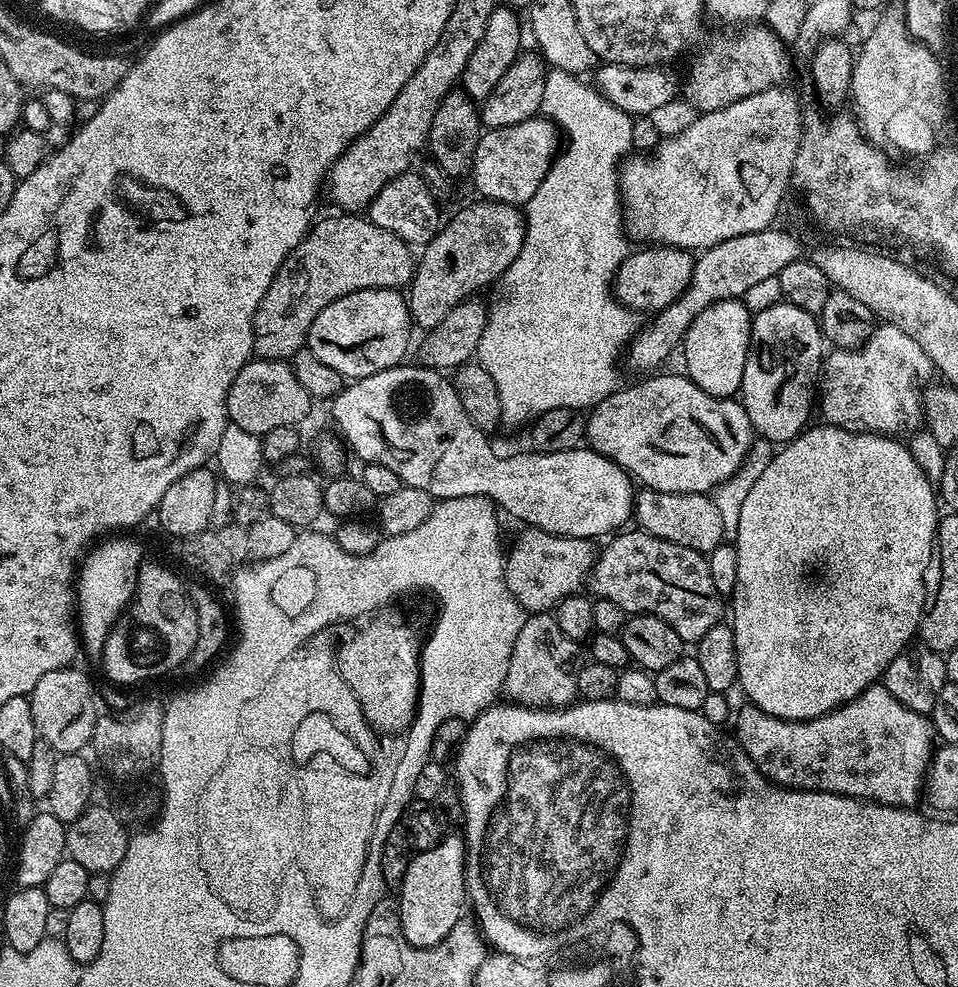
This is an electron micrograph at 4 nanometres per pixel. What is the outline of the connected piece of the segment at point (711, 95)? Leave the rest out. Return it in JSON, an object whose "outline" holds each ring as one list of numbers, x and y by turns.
{"outline":[[748,26,737,36,732,36,729,40,716,40,696,61,692,64,692,69,688,72,688,81,685,79,682,84,682,96,685,96,690,103,696,107,697,113,713,112,719,108,725,108,735,102,746,98,750,94,758,94,762,90,783,85,784,80,792,72,792,60,789,49,783,40,779,40,772,33,772,29,767,26]]}

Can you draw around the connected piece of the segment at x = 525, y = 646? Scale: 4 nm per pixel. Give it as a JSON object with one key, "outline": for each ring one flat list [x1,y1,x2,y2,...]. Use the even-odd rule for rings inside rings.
{"outline":[[547,612,529,615,522,630,518,630,518,638,514,638,510,666,506,666,503,695,511,703,524,704,528,708,563,708,573,703,578,696,576,648,577,641,566,638,566,634,558,630,555,615]]}

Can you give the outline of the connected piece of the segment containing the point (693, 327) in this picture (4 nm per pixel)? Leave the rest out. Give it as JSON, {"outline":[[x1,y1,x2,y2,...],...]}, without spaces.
{"outline":[[738,299,714,302,714,306,706,306,706,310,690,322,690,330,686,330,682,341,683,371,689,380,706,390,706,394,732,398,739,393,752,345,752,318,753,313,743,299]]}

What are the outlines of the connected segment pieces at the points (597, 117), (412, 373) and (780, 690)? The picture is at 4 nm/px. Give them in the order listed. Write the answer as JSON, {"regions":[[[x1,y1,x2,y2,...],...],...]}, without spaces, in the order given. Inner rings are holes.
{"regions":[[[552,68,549,71,548,77,546,78,546,90,542,93,542,106,540,107,541,113,547,119,551,120,557,128,560,129,561,133,566,134,566,139,563,141,562,147,555,160,552,161,550,170,546,174,546,178,542,178,542,186,538,186,538,190,534,190,534,198,530,198,527,204,523,205,522,211,524,213,524,225,528,227,526,230,526,238,522,242,522,250,518,254,518,258,514,258,514,262,510,262,510,266,506,269,502,277,502,285,508,291,509,300,500,300,496,304,496,309,493,307,488,313,488,324,482,330,482,338,480,344,476,348,476,356,478,357,478,363,482,365,485,370,490,374,490,378,494,378,494,386,498,386,498,394,500,395,500,401,502,402,502,414,500,415,501,425,507,426,507,424,524,424,527,425,529,421,537,416,541,416,546,410,554,410,555,408,574,408,577,410,588,410,591,409,599,400,605,400,608,395,616,391,618,387,618,381,616,381,616,359,621,359,622,349,631,341,632,337,636,335,638,331,638,320,637,313,633,312,632,309,626,305,620,303,614,295,614,281,616,279,616,271,622,266,622,262,627,258,630,251,630,240,624,231,624,213,622,211,622,193,620,191,620,174,618,169,621,167,622,161,633,151,632,146,632,125,633,117,626,115,622,110,618,110,618,106,614,106,614,102,607,100,601,92,597,92,595,87,591,83,588,84,586,79,581,78,579,75,570,72,564,72,558,68]],[[401,362,390,370,351,381,330,401,332,420,337,428,335,431,343,437,351,451,352,448,356,451,360,462,390,466,390,470,398,474,401,485,426,490,437,501,485,496,503,511,505,508,514,519,521,520,521,525,541,528,559,536,583,540,607,537,623,529,627,520,633,519,634,481,613,460,587,446,561,452,527,450,516,452,513,456,496,456,488,441,491,439,481,428,474,426,466,410,462,410,455,383,449,377,447,380,443,371,423,367,416,362,408,363]],[[817,424,817,428,809,426,783,445,773,455,770,466,762,470,758,482,754,482,750,494,746,494,734,541,738,554,738,574,730,593,730,623,738,650,738,688,748,695,747,703,783,720,813,720,824,716,862,694,862,690,866,690,871,684,877,683,890,662,894,662,902,649,913,643,914,637,919,633,920,619,925,614,926,605,936,596,940,581,940,569,934,563,938,556,938,492,933,481,922,474,922,466,914,462,907,443,891,436,881,436,879,432,851,432,832,424]]]}

